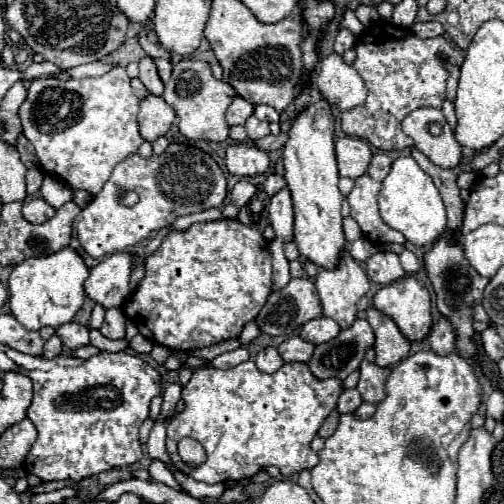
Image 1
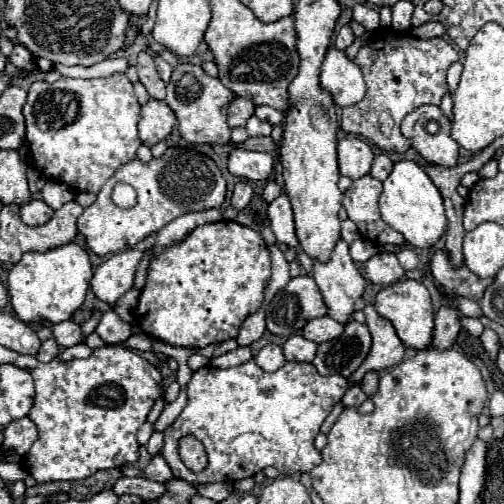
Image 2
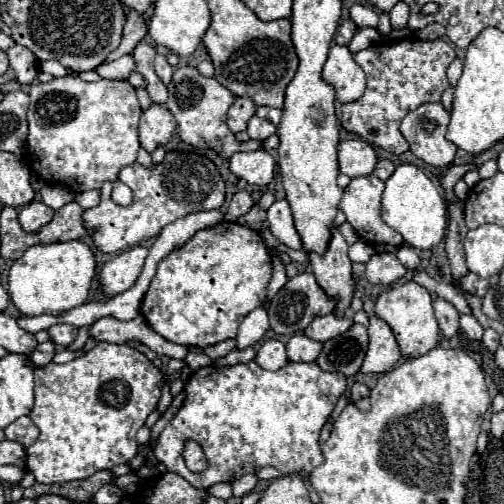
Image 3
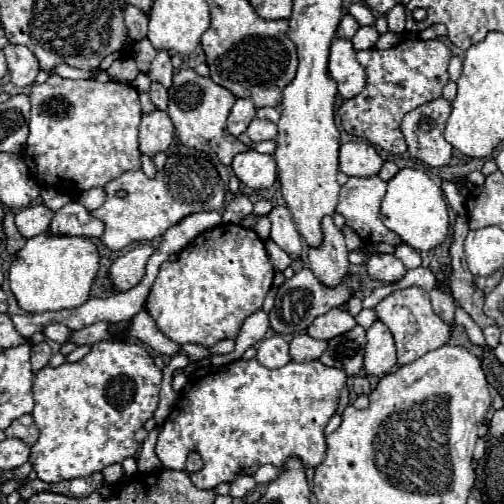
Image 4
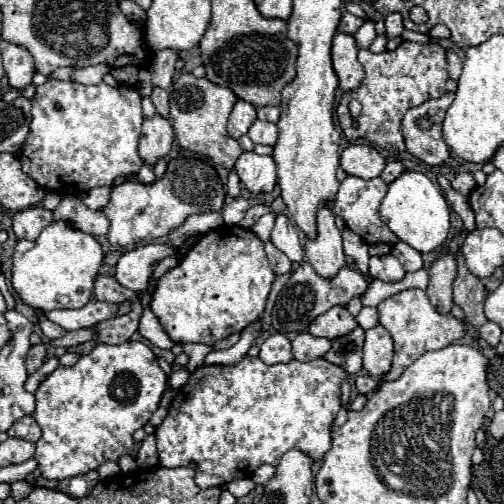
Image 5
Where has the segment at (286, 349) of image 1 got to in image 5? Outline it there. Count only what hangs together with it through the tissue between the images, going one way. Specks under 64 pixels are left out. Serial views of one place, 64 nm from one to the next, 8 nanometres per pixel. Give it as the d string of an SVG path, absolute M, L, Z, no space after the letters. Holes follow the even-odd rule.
M308 332L298 334L292 340L292 356L300 362L310 362L316 358L322 358L330 348L330 340L328 338L316 338Z

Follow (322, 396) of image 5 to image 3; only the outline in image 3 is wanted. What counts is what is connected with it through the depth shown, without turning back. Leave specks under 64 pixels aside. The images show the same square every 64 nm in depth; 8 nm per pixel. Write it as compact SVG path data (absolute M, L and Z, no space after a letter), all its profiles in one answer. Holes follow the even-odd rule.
M254 360L246 364L236 364L236 366L206 366L196 370L188 384L186 384L186 400L180 412L174 416L174 420L162 430L156 446L154 446L154 456L156 460L164 462L166 468L174 474L180 474L186 478L194 488L210 488L212 484L218 482L234 482L240 476L254 474L256 470L264 466L274 466L280 474L308 474L316 466L324 462L320 444L318 444L318 434L322 426L326 424L330 412L334 410L338 398L346 390L346 376L340 376L340 372L322 372L316 362L288 362L284 368L276 372L262 370ZM186 440L196 440L206 458L208 458L208 468L198 474L190 474L188 468L184 468L182 460L182 450Z

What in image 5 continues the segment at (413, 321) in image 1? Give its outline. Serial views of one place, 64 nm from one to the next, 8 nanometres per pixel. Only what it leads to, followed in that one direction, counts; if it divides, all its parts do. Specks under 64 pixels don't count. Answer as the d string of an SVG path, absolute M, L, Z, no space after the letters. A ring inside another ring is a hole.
M404 290L398 292L384 302L378 304L380 324L392 334L394 338L394 362L392 370L386 374L386 380L396 380L404 368L408 368L412 362L416 362L426 350L440 350L458 340L464 334L464 322L456 320L452 314L444 316L438 314L436 308L432 308L428 296L424 290Z

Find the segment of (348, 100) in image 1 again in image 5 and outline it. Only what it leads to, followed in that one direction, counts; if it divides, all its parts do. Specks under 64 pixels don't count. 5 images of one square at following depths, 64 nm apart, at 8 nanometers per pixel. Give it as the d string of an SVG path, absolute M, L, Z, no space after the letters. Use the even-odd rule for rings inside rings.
M338 32L338 34L334 36L334 42L332 42L332 68L334 68L334 72L336 72L338 80L340 80L340 90L342 90L342 92L352 92L352 90L356 90L356 88L362 84L362 80L364 80L364 68L360 66L356 54L358 54L358 46L356 46L354 38L348 36L348 34Z

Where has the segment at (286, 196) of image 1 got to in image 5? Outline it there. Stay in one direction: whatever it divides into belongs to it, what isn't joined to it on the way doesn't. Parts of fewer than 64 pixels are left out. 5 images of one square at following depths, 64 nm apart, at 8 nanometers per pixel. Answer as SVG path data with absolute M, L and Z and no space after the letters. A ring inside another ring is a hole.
M278 214L272 228L272 244L284 252L292 262L302 262L304 248L300 242L300 232L286 214Z

